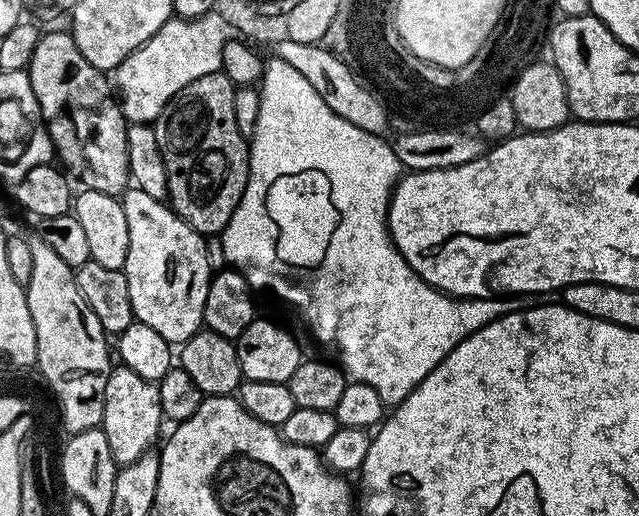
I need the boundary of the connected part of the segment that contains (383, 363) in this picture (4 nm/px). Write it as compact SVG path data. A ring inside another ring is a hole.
M273 58L266 63L259 82L259 91L259 122L249 144L247 188L243 190L243 198L239 198L239 206L235 206L235 214L231 214L231 222L227 222L224 232L220 233L223 254L232 267L245 275L249 287L258 297L266 296L267 299L274 300L279 307L294 312L323 347L334 348L337 351L336 363L350 381L358 380L374 388L386 406L399 405L411 395L415 386L419 386L419 382L423 382L423 378L427 378L427 374L431 374L431 370L435 370L435 366L439 366L439 362L443 362L443 358L447 358L447 354L451 354L451 350L455 350L455 346L459 346L459 342L463 342L492 320L497 320L506 312L519 312L523 308L538 308L554 303L553 292L517 294L512 298L462 298L448 296L447 293L430 286L423 278L419 278L419 274L415 274L415 270L411 270L403 254L399 254L393 236L389 233L389 198L403 172L399 158L393 153L392 143L385 136L376 136L367 130L361 130L359 126L347 122L347 118L339 118L339 114L335 114L335 110L331 110L331 106L327 106L327 102L319 98L315 86L311 86L311 82L307 82L307 78L303 78L303 74L295 70L295 66L289 66L283 60Z

